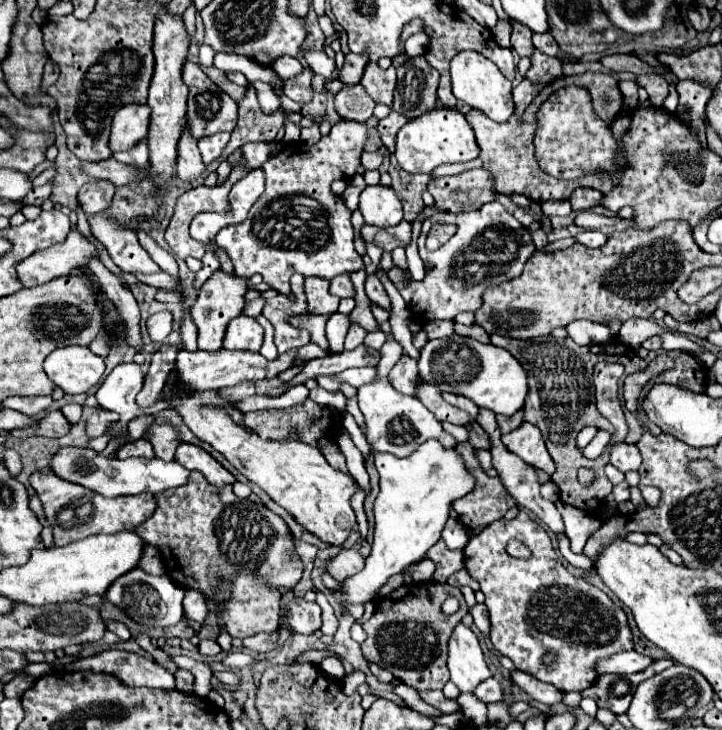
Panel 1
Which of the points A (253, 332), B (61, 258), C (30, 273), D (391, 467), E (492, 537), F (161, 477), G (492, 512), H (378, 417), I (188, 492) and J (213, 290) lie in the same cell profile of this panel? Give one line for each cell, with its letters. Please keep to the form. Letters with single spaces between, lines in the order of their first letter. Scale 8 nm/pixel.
A
B C
D
E
F
G
H
I
J

